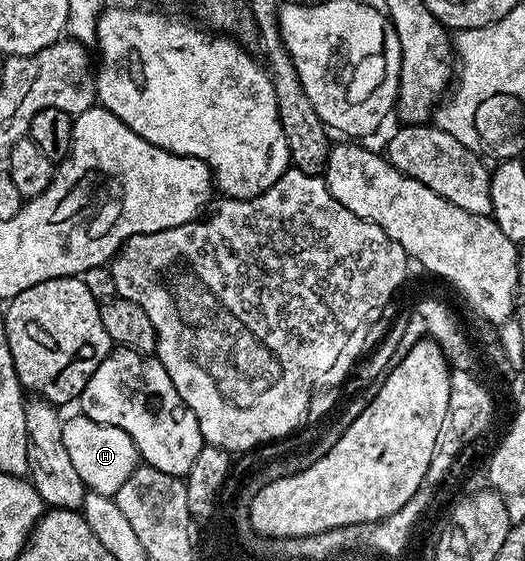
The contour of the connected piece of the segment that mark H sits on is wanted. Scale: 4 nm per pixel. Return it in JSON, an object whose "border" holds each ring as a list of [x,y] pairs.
{"border":[[[83,416],[67,419],[62,428],[62,444],[66,444],[66,452],[74,464],[78,476],[82,476],[85,487],[94,493],[115,496],[122,484],[130,480],[141,461],[134,440],[122,428],[114,428],[106,424],[98,424]]]}

